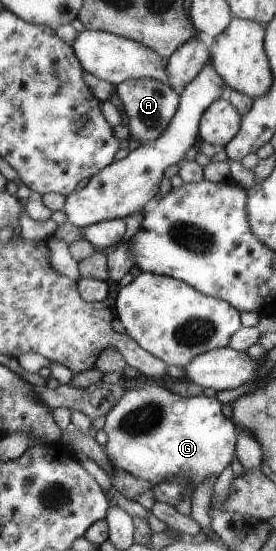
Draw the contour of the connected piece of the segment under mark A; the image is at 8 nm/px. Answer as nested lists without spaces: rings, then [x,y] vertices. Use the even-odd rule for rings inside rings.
[[[127,78],[114,86],[123,111],[127,116],[128,137],[137,141],[139,146],[153,144],[167,129],[174,113],[178,111],[180,94],[170,85],[149,78]]]

